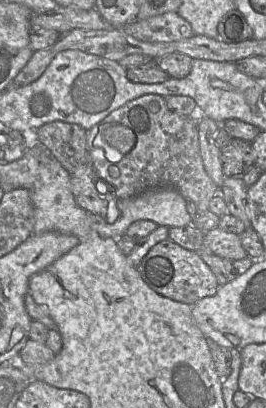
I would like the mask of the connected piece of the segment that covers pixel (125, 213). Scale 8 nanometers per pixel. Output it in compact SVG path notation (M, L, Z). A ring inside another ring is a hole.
M173 188L150 189L134 197L117 198L116 205L120 215L113 223L108 223L102 216L89 212L92 227L103 238L117 239L125 234L133 222L142 219L167 227L188 225L193 220L186 209L186 198Z

